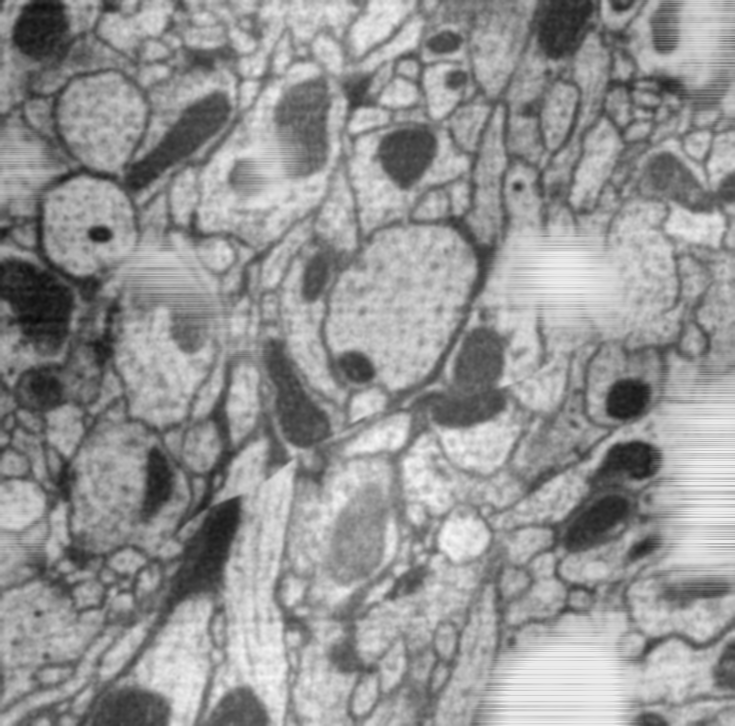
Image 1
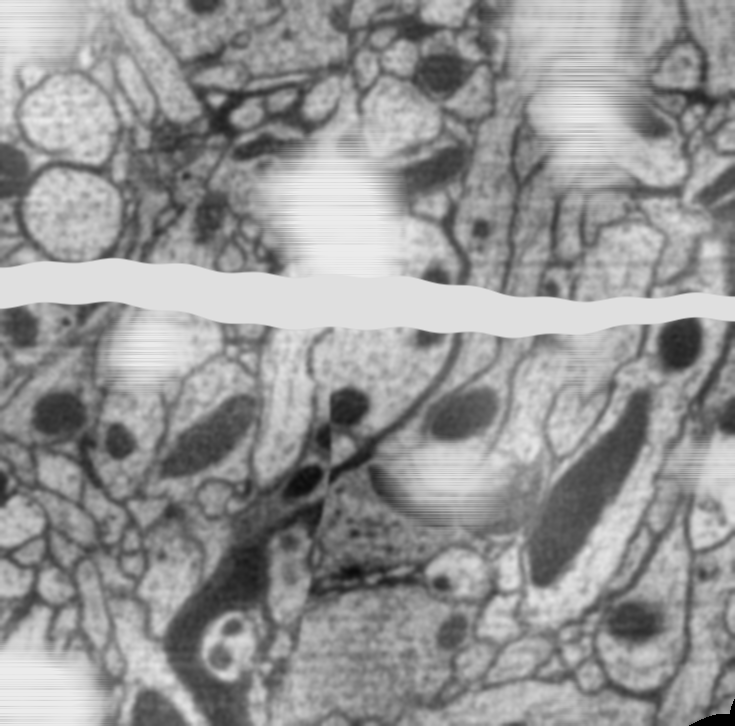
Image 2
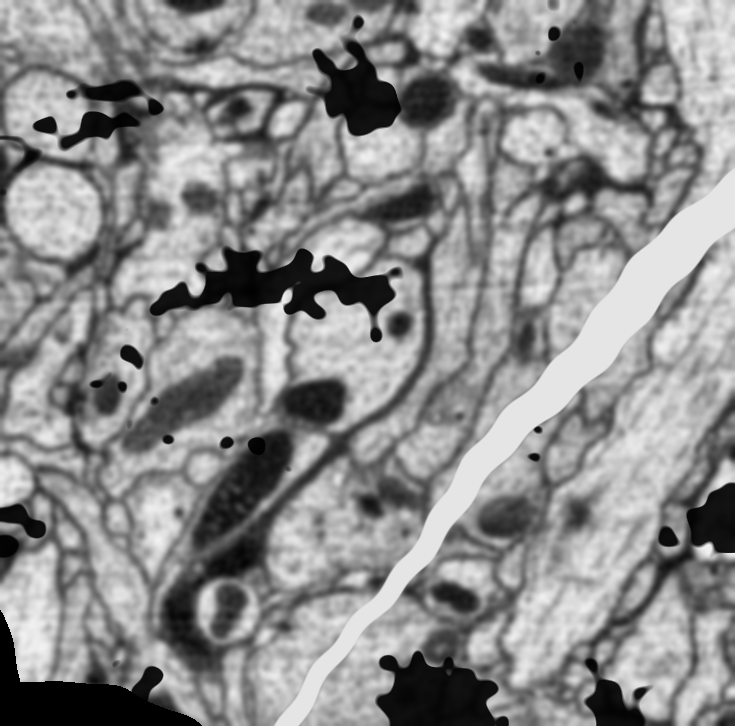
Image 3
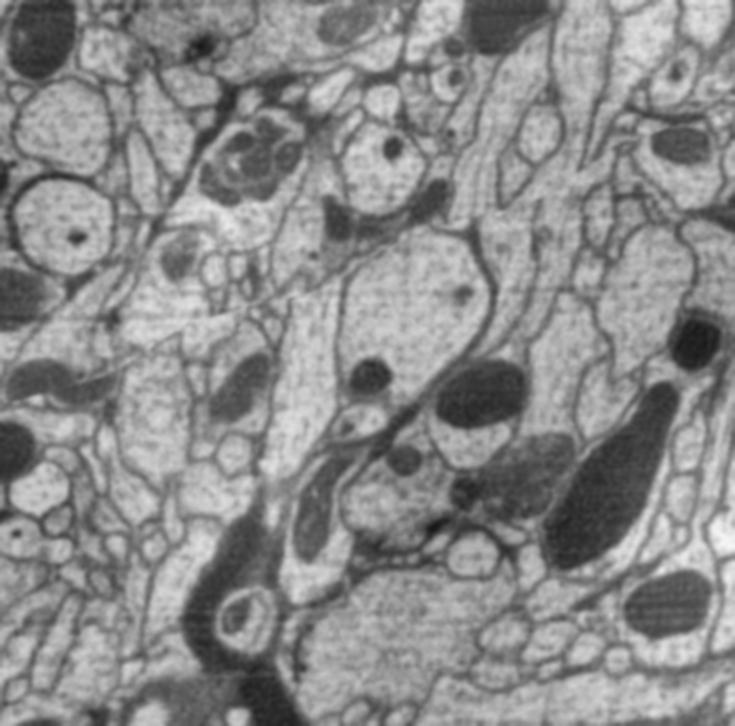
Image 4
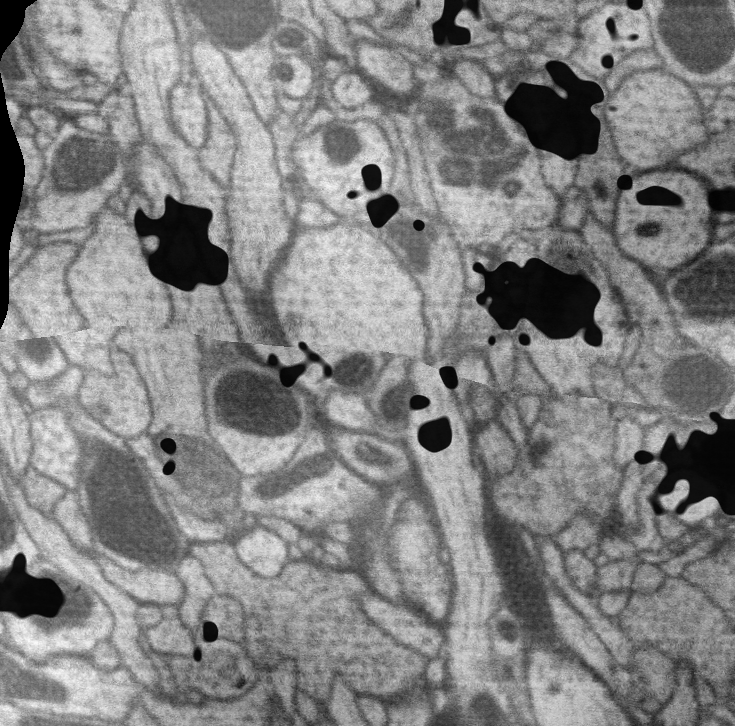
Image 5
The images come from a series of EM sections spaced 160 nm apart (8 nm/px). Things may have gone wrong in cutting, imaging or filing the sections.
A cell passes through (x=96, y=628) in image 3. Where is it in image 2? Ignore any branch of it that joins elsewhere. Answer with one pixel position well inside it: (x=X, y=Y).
(x=95, y=624)

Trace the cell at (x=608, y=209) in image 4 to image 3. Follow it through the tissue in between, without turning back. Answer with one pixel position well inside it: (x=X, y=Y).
(x=540, y=276)

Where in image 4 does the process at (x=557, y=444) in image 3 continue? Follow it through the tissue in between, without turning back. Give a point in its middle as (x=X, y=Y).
(x=601, y=404)

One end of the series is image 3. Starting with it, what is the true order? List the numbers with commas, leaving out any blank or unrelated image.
3, 2, 4, 5, 1

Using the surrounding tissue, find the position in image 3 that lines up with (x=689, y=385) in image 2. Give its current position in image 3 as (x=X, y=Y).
(x=702, y=406)

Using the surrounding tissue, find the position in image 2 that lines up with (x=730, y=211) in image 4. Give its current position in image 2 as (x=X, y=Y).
(x=713, y=197)

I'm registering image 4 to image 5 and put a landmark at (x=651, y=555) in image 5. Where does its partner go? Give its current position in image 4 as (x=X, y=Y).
(x=81, y=549)

